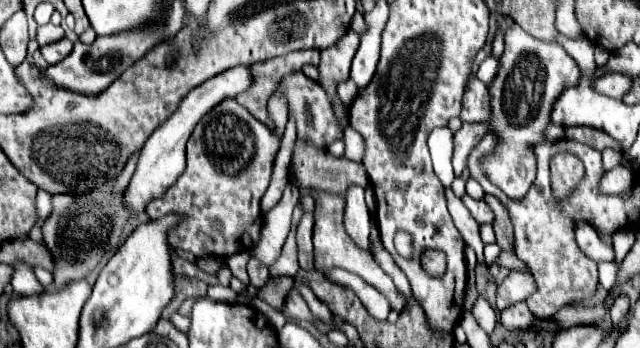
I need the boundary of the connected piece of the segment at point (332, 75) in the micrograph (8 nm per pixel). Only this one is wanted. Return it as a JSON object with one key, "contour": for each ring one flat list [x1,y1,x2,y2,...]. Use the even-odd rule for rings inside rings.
{"contour":[[348,30,344,34,344,38,340,38,340,42,336,42,332,48,328,48,320,54,320,64,318,64,320,86,332,98,342,128,348,126,348,120,344,116,344,106,342,106,338,94,336,94,336,84,342,82,342,80,348,80,350,64,352,64,356,50,358,50,358,42,360,42,360,36,354,30]]}

